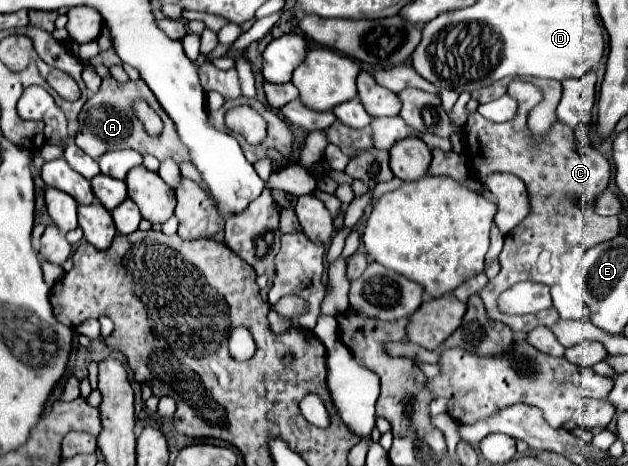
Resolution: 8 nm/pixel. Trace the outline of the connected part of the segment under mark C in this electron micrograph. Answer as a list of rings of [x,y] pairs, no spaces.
[[[514,80],[508,86],[508,94],[518,100],[516,116],[510,122],[494,124],[484,116],[480,116],[478,112],[474,112],[466,122],[464,142],[472,162],[472,174],[482,185],[483,191],[486,190],[484,186],[486,176],[493,172],[516,174],[526,184],[532,202],[532,214],[506,236],[504,250],[500,254],[502,270],[496,278],[492,278],[486,284],[480,296],[492,320],[500,320],[518,332],[530,332],[538,326],[552,328],[560,320],[558,312],[554,308],[548,308],[544,312],[522,314],[522,316],[504,314],[498,308],[498,296],[512,284],[524,280],[556,284],[556,280],[560,278],[560,256],[572,250],[580,242],[580,236],[584,236],[586,216],[582,204],[594,206],[596,198],[608,188],[610,162],[594,148],[580,152],[574,130],[570,130],[560,122],[556,122],[552,128],[552,136],[548,138],[548,148],[544,148],[544,152],[536,152],[536,148],[532,148],[532,140],[526,136],[526,118],[528,112],[542,102],[542,90],[530,82]]]

